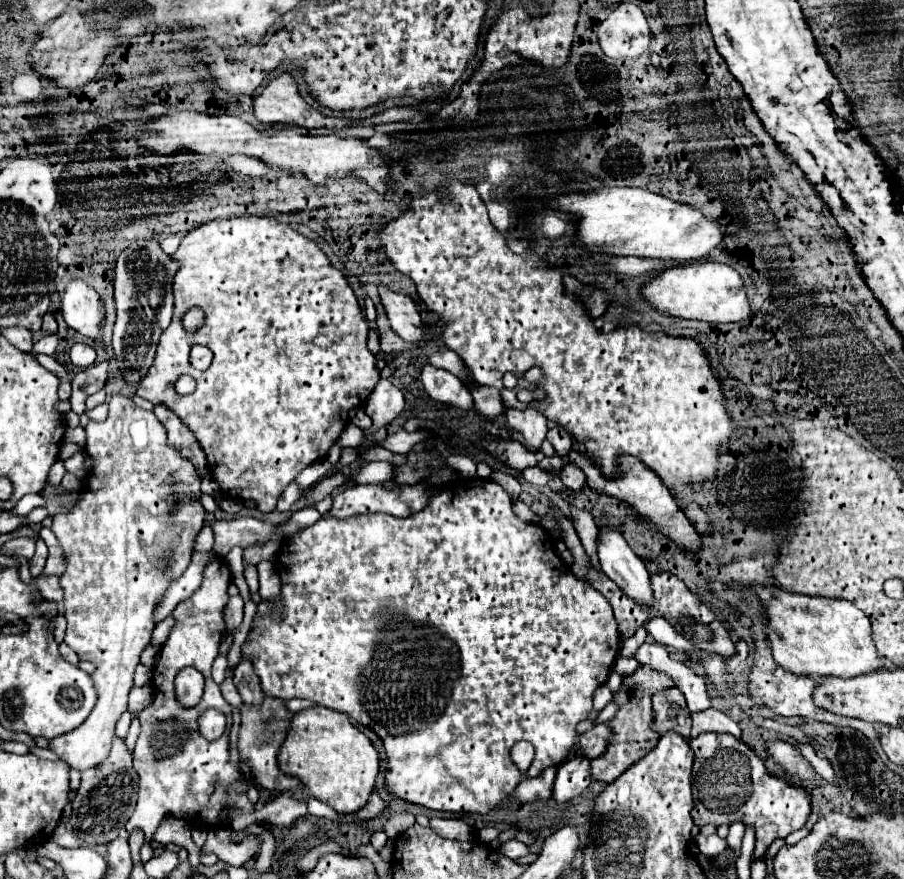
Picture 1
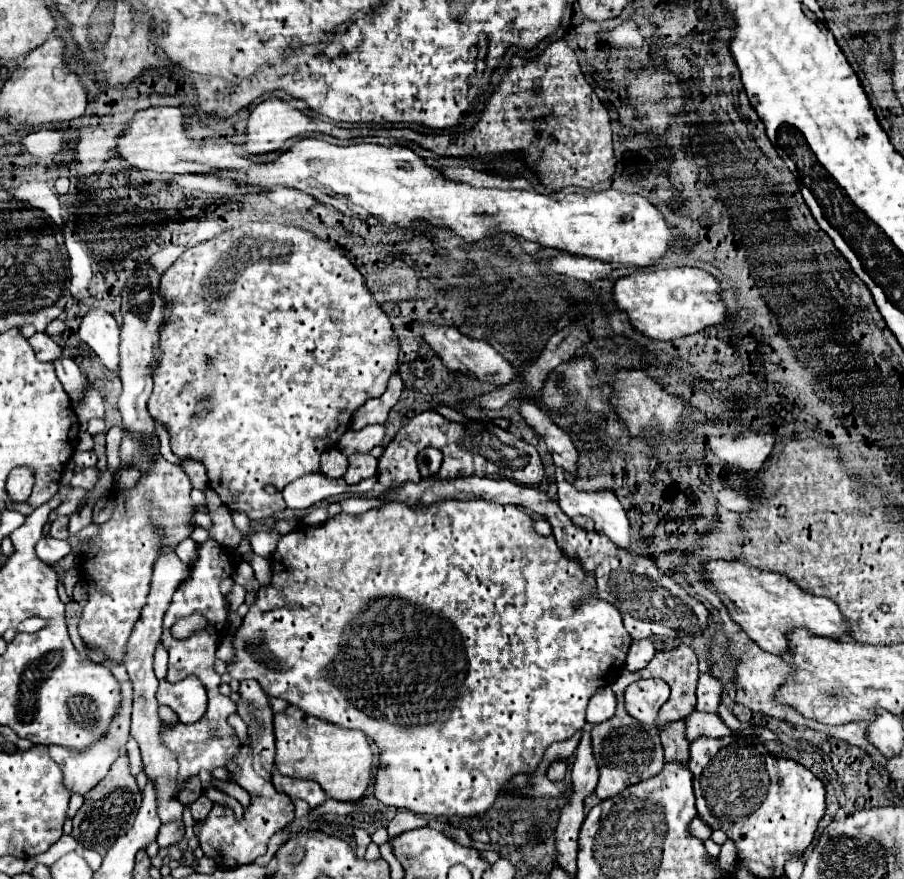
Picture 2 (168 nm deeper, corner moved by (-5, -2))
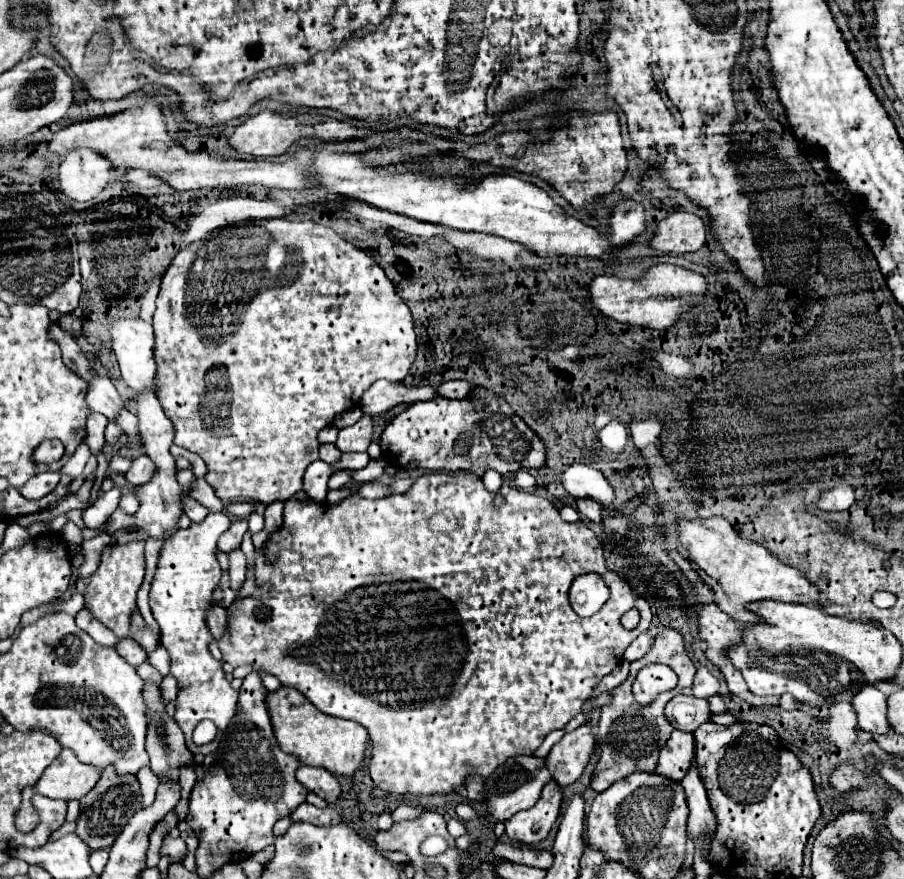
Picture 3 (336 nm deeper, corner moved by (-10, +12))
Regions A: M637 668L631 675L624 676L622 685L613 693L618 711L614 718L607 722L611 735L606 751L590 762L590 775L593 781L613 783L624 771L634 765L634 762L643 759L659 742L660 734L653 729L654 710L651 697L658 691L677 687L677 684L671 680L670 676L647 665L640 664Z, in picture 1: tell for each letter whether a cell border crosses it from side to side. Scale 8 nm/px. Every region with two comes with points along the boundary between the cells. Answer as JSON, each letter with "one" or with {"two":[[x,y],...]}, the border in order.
{"A":"one"}

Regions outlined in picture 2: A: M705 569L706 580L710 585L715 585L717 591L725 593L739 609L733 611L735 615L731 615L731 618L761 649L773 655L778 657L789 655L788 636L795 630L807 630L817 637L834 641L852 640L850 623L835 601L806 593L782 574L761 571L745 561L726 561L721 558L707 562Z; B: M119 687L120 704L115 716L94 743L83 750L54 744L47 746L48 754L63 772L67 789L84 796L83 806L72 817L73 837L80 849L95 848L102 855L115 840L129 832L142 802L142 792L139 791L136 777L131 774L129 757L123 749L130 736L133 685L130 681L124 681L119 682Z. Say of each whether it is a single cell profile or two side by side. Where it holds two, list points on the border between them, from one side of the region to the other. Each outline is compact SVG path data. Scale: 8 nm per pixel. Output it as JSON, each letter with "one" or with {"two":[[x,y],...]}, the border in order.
{"A":"one","B":{"two":[[123,749],[112,762],[106,774],[84,796]]}}

